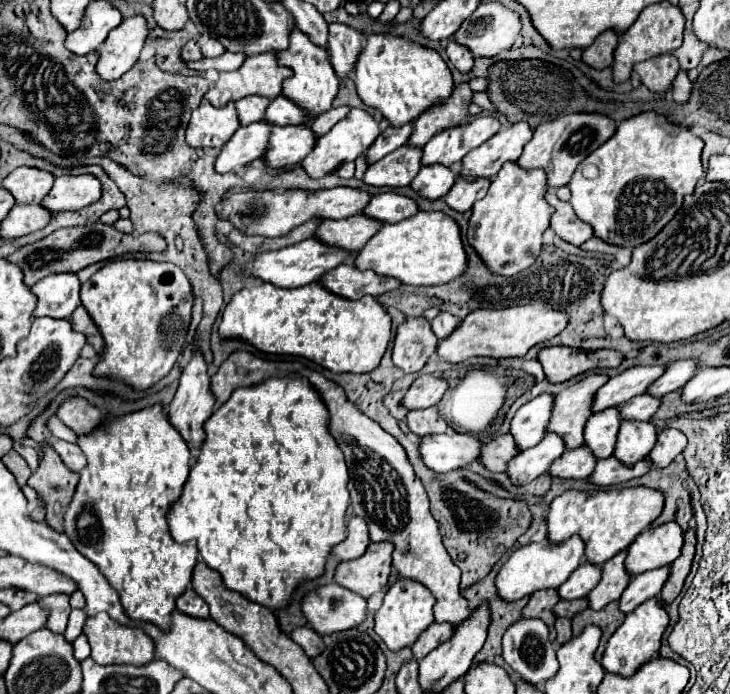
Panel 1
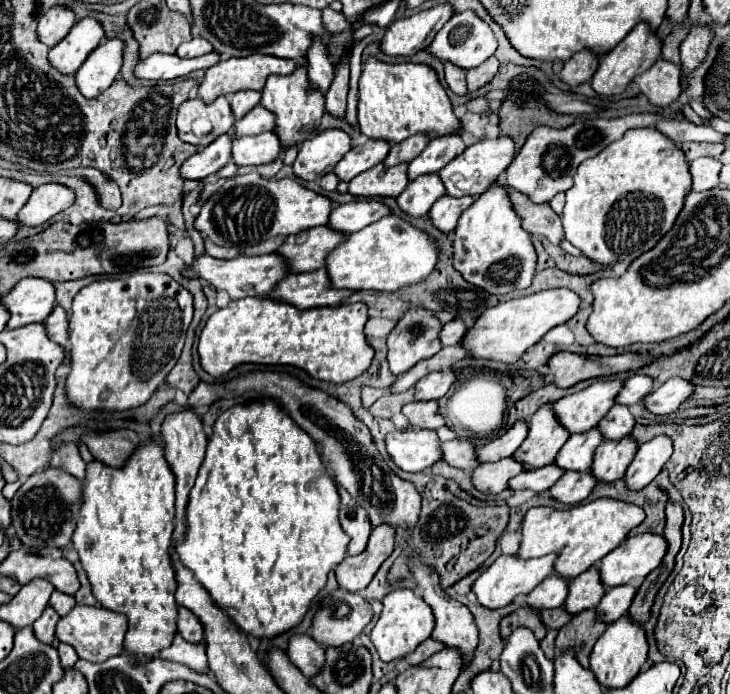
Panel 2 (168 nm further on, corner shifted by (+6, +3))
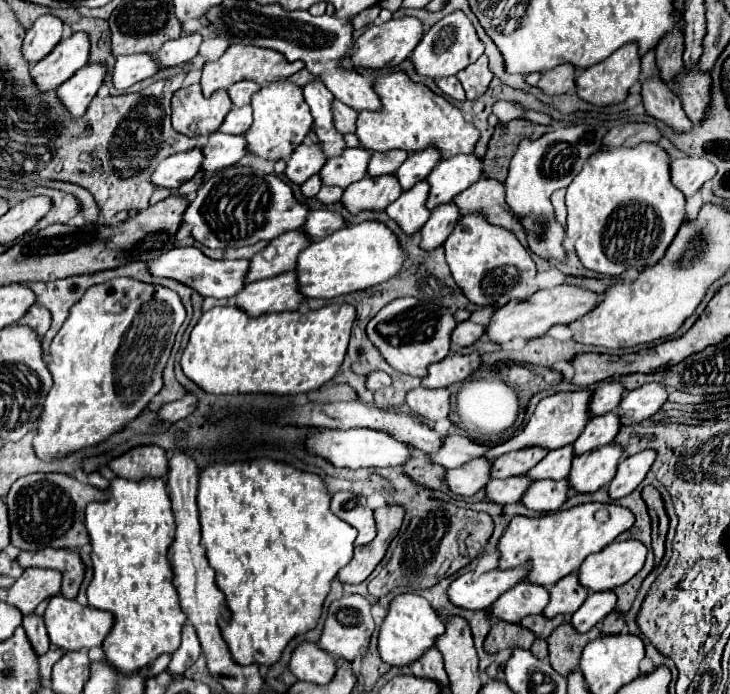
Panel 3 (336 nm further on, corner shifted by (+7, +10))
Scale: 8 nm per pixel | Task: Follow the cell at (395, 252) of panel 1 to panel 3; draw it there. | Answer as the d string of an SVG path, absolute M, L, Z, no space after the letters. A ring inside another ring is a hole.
M362 221L358 225L350 225L338 229L322 241L314 241L306 251L298 255L298 281L300 291L306 297L330 299L350 291L368 289L392 279L404 261L408 259L408 251L396 239L396 233L380 223L380 221Z

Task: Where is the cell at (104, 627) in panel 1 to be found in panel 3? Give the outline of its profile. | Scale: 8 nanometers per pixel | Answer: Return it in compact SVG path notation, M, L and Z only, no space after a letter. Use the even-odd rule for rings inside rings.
M56 595L44 613L44 621L50 641L56 647L62 647L64 651L80 651L82 647L84 649L102 647L104 637L108 637L108 629L112 627L112 613L104 613L92 607L82 607L76 599L66 599L62 595Z

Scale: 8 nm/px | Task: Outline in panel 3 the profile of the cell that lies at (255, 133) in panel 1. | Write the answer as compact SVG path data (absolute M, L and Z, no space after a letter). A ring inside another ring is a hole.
M190 149L184 153L176 153L168 159L164 159L154 175L152 175L152 183L158 187L170 187L170 189L178 189L182 183L186 183L188 179L192 179L202 165L202 149Z

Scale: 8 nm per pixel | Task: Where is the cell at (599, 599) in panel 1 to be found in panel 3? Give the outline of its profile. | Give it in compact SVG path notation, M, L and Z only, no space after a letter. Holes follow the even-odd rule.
M576 573L550 585L548 591L550 591L550 603L544 609L546 617L572 615L572 613L576 613L576 609L580 609L582 601L588 597L588 589L584 589L580 585Z

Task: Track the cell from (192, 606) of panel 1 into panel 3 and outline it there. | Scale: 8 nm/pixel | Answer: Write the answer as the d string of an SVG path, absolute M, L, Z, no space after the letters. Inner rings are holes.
M186 621L184 629L182 629L180 649L176 649L176 653L172 655L172 661L168 665L168 673L182 675L198 659L200 653L202 653L202 649L200 649L200 641L196 637L196 631L194 631L192 623Z

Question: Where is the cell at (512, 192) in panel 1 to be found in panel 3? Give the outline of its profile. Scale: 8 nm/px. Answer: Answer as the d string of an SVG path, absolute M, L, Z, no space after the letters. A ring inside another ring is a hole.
M484 213L460 217L454 231L444 241L444 249L452 277L464 295L476 305L500 307L512 299L526 299L536 291L536 265L530 251L516 239L512 231L492 225Z

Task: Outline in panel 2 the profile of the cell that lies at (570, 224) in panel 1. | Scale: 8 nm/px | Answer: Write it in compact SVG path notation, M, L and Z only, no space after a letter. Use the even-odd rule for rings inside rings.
M505 174L499 176L499 184L503 184L507 188L507 196L509 196L511 204L513 204L513 210L521 218L523 230L527 230L533 236L541 234L549 242L559 244L559 240L563 238L561 218L549 208L549 204L533 204L533 202L529 202L527 196L521 196L517 190L507 186Z

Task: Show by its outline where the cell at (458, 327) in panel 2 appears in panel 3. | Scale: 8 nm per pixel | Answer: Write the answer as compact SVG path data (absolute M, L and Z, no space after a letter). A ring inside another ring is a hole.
M462 321L456 325L456 329L452 331L452 345L454 347L464 347L464 345L472 345L476 339L480 339L484 335L484 325L476 325L472 321Z

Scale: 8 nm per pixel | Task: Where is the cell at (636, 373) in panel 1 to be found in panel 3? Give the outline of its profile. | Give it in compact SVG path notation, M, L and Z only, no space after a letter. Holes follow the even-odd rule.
M582 389L582 391L570 391L570 393L556 393L556 395L550 395L550 397L544 397L534 415L530 417L528 425L512 439L500 443L500 445L494 445L486 457L488 459L496 459L500 457L502 453L508 453L508 451L514 451L514 449L522 449L522 447L530 447L530 445L540 445L540 447L546 447L546 449L558 449L558 447L564 447L572 441L576 441L576 437L580 437L580 431L584 431L584 425L592 419L592 415L588 413L588 401L592 397L592 389Z

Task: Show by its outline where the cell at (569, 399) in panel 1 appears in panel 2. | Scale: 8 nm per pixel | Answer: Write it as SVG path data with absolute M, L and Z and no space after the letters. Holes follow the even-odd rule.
M545 404L529 422L529 436L525 438L525 444L521 444L511 458L517 460L523 470L543 468L553 464L553 456L557 456L567 438L569 434L553 416L551 404Z

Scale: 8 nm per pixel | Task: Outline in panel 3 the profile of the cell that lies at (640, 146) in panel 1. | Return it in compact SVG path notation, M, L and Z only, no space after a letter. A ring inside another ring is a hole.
M648 141L636 147L600 149L584 163L582 171L574 177L566 193L566 207L568 207L566 235L574 241L576 253L584 267L616 277L628 267L640 271L664 255L678 227L684 221L684 207L686 207L684 193L680 193L680 189L672 185L668 165L670 165L668 153L658 143Z

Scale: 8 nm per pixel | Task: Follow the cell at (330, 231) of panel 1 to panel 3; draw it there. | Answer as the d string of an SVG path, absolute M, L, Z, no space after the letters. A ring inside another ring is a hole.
M302 229L288 231L288 233L272 239L264 251L260 251L252 257L246 283L276 277L284 271L294 271L296 269L296 257L310 243L312 243L312 239Z

